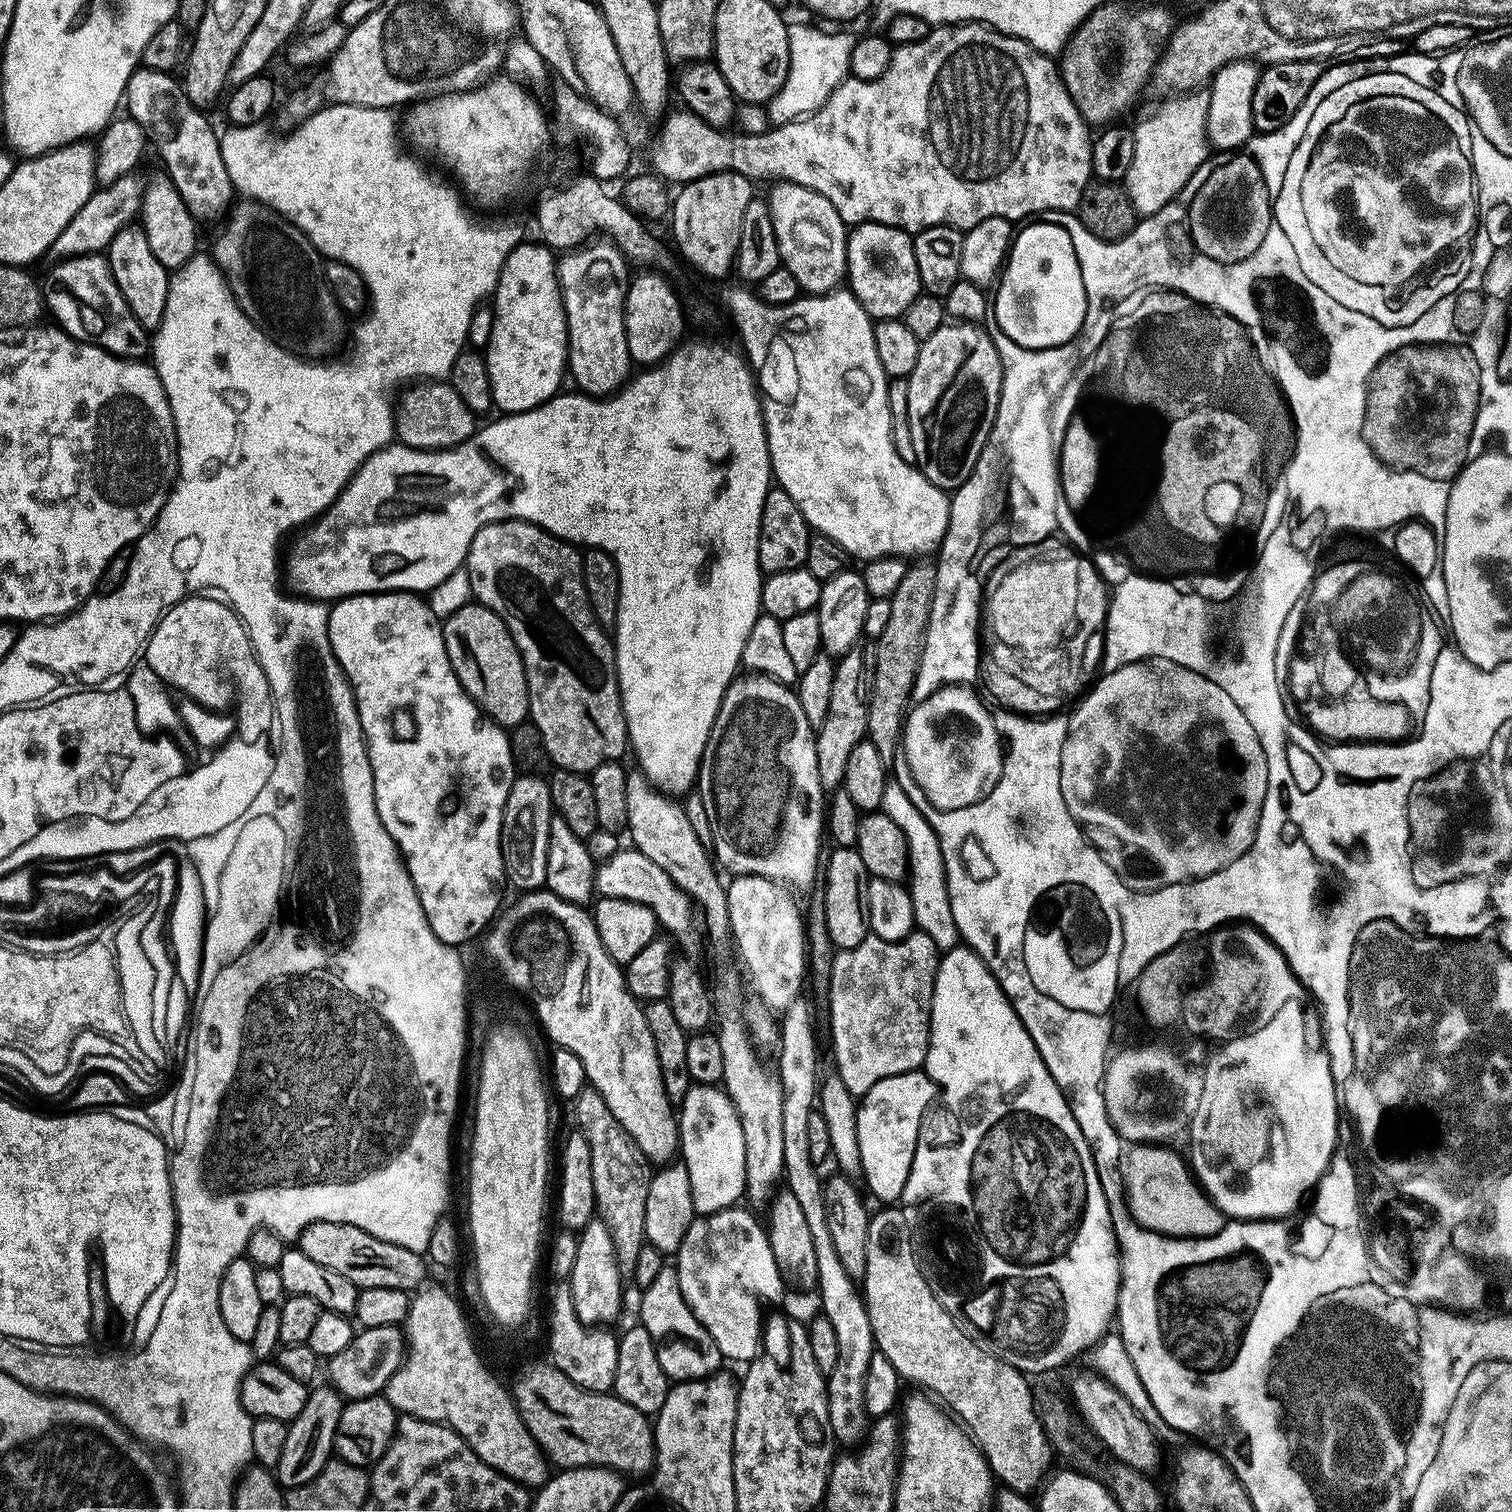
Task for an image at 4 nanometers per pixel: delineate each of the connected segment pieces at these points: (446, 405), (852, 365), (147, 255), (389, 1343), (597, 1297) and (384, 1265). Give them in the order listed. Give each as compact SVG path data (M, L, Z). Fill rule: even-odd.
M416 382L416 385L404 396L404 401L394 408L394 432L399 443L409 444L411 448L426 448L435 450L437 448L449 448L454 444L468 439L478 427L477 417L458 398L458 394L453 390L448 382Z
M848 290L829 292L826 296L801 295L788 304L781 304L784 316L788 316L788 326L784 330L789 335L796 335L788 342L788 352L792 355L792 368L796 376L789 380L779 380L776 376L768 376L759 381L758 388L763 396L762 415L764 417L764 432L768 435L768 459L772 462L772 475L775 483L798 502L798 510L808 520L809 529L826 534L838 542L838 546L846 549L849 557L860 559L860 562L880 560L884 556L909 558L924 558L927 552L935 553L944 543L944 535L948 529L948 509L950 496L945 489L934 486L921 474L915 464L908 464L898 454L892 441L892 423L890 422L890 406L888 405L889 377L882 370L882 362L878 362L878 350L874 350L874 320L867 310L856 301L856 297Z
M125 226L118 234L114 234L106 249L106 259L114 282L126 298L132 315L138 317L140 325L146 329L159 328L166 310L170 272L162 266L162 262L158 262L158 258L154 258L154 250L150 250L150 242L146 242L143 227Z
M378 1326L357 1331L350 1346L342 1354L331 1357L328 1372L332 1375L331 1385L348 1400L361 1400L367 1396L383 1393L388 1380L400 1368L406 1356L406 1336L399 1327Z
M593 1218L579 1233L574 1258L574 1270L570 1277L574 1310L581 1323L587 1326L608 1326L620 1312L620 1287L622 1281L616 1265L610 1236L599 1218Z
M317 1218L301 1229L298 1235L298 1243L300 1242L298 1251L306 1254L306 1258L318 1262L318 1266L326 1266L326 1270L342 1274L342 1278L346 1278L358 1290L374 1286L390 1286L390 1290L411 1293L423 1285L420 1283L424 1280L426 1260L421 1253L421 1257L416 1253L419 1251L400 1242L386 1242L375 1231L359 1223L351 1223L343 1224L340 1220Z

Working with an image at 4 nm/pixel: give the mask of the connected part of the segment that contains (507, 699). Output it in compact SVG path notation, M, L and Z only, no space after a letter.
M473 602L462 606L443 621L444 645L450 666L464 693L501 728L513 730L529 719L528 679L518 646L502 618L486 605Z

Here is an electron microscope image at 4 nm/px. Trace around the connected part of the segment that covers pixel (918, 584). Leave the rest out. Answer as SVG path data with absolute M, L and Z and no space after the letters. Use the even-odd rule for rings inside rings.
M928 562L913 563L898 585L898 590L894 590L890 597L890 619L886 622L886 630L882 630L882 634L874 640L876 660L874 656L874 667L871 669L872 694L868 697L867 739L872 741L885 762L892 762L898 756L898 745L910 708L908 695L912 692L912 684L917 683L916 670L920 666L924 630L928 627L928 614L936 589L936 564L924 563Z

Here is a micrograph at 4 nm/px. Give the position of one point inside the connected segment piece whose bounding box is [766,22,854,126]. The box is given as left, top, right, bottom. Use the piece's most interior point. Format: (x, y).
(818, 61)

